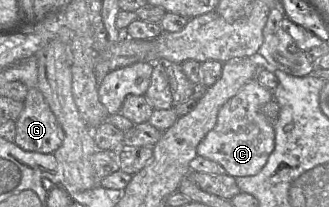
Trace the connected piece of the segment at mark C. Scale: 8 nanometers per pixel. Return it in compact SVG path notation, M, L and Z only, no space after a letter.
M256 78L247 82L218 113L215 127L204 137L197 147L197 155L219 163L227 174L236 178L254 176L266 164L275 147L274 124L270 123L263 114L262 107L274 99L273 91L261 85Z

